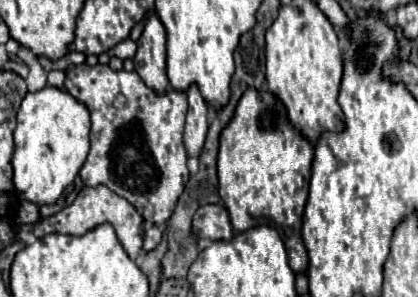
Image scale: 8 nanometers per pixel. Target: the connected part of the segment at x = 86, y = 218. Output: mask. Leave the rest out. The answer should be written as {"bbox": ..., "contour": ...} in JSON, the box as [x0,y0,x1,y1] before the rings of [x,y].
{"bbox":[32,186,144,260],"contour":[[[84,186],[84,188],[78,192],[78,196],[76,196],[74,202],[66,204],[60,212],[56,212],[56,214],[52,214],[52,216],[40,218],[40,220],[34,224],[32,232],[34,232],[34,236],[38,236],[38,238],[42,238],[42,236],[46,236],[46,234],[52,234],[52,232],[80,236],[80,234],[92,230],[94,226],[98,226],[98,224],[102,224],[102,222],[110,222],[110,224],[114,226],[120,244],[124,246],[124,250],[128,252],[128,256],[134,260],[134,258],[138,256],[138,250],[142,248],[144,220],[142,220],[142,216],[136,212],[136,208],[134,208],[130,202],[126,202],[122,196],[114,194],[114,192],[112,192],[110,188],[106,188],[106,186],[94,186],[94,188]]]}

